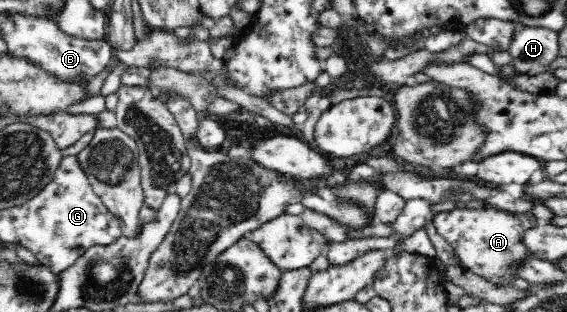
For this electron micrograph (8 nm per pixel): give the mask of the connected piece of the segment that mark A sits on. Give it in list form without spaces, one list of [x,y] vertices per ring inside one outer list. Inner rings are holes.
[[[485,203],[480,207],[472,207],[470,209],[456,207],[452,210],[439,212],[432,221],[438,234],[454,247],[454,253],[456,253],[460,264],[467,267],[470,272],[492,282],[495,286],[514,287],[513,281],[520,277],[518,272],[519,266],[528,257],[534,257],[522,240],[526,230],[540,224],[536,216],[531,212],[510,212]]]

